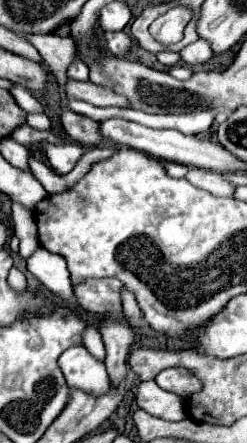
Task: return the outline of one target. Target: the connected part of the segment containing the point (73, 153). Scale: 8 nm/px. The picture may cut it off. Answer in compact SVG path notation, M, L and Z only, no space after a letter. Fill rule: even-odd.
M40 143L40 149L48 155L48 161L58 175L70 173L80 155L84 155L86 151L84 147L78 145L48 145L48 143Z

